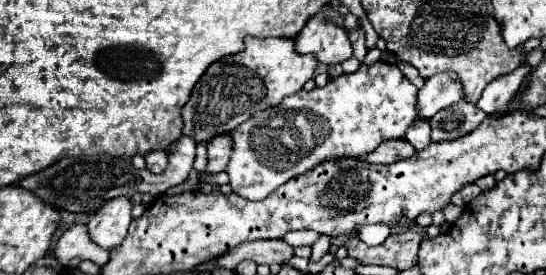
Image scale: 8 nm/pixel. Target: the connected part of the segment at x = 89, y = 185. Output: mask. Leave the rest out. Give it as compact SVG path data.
M180 137L170 149L168 149L168 169L160 175L150 173L148 169L134 169L130 159L120 159L112 155L96 155L96 157L66 157L48 169L42 169L30 177L24 177L16 185L20 185L26 191L32 191L40 201L70 213L94 213L98 211L106 201L116 197L132 197L134 193L150 193L154 197L164 195L166 189L180 185L186 181L188 173L192 171L196 155L196 141L188 141L188 137Z

